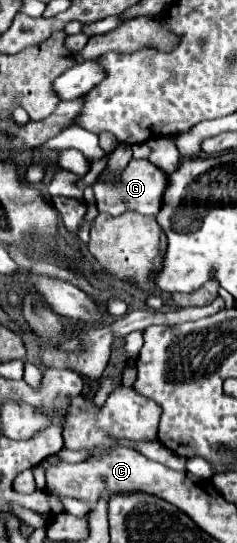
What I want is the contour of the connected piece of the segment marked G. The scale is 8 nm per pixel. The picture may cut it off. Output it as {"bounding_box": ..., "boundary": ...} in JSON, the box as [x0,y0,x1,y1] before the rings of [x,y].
{"bounding_box":[93,160,167,216],"boundary":[[[131,160],[117,176],[101,174],[93,184],[93,194],[97,200],[97,208],[109,212],[113,216],[125,212],[139,212],[139,214],[157,214],[161,208],[161,194],[167,186],[167,176],[155,168],[147,160]]]}

